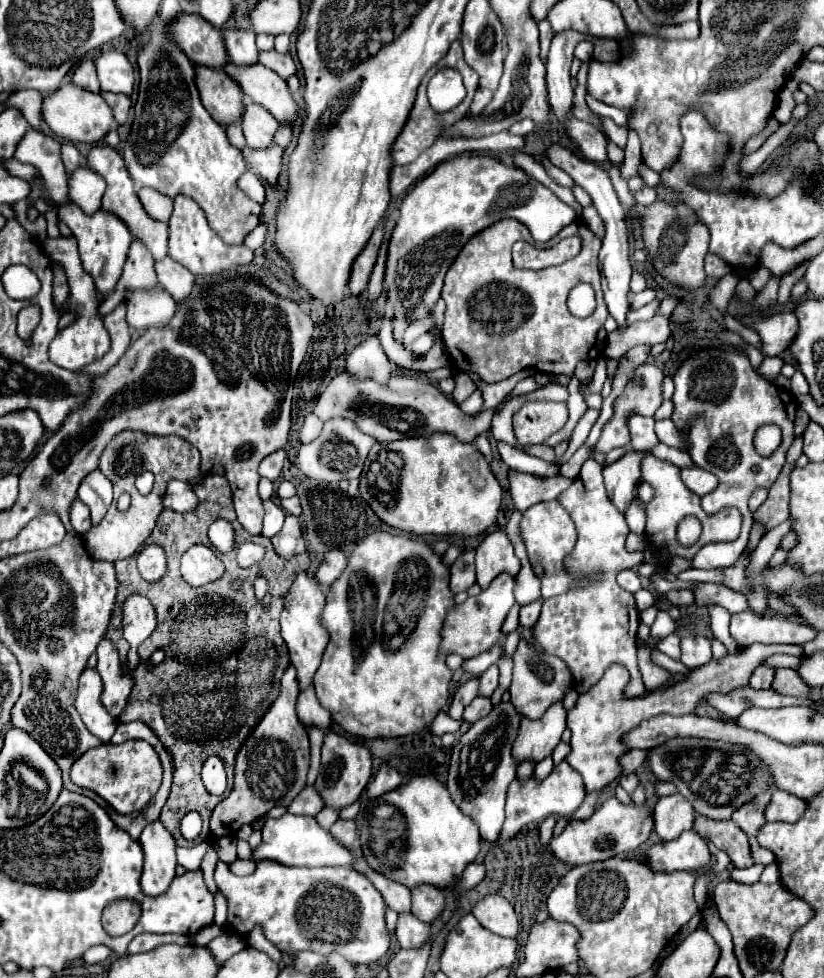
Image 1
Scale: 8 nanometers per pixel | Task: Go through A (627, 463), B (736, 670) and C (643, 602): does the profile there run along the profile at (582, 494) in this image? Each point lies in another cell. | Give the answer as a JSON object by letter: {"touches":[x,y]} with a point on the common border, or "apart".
{"A":{"touches":[608,492]},"B":{"touches":[628,683]},"C":{"touches":[635,603]}}

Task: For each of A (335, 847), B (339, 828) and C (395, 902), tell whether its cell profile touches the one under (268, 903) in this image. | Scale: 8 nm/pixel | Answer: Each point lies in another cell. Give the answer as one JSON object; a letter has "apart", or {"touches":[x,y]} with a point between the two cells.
{"A":{"touches":[276,861]},"B":"apart","C":{"touches":[373,884]}}

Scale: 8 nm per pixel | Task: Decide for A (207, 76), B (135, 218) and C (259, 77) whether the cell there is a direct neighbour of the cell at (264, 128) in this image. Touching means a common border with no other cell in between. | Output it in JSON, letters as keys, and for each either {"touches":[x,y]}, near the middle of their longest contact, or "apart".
{"A":{"touches":[242,114]},"B":"apart","C":{"touches":[265,109]}}

